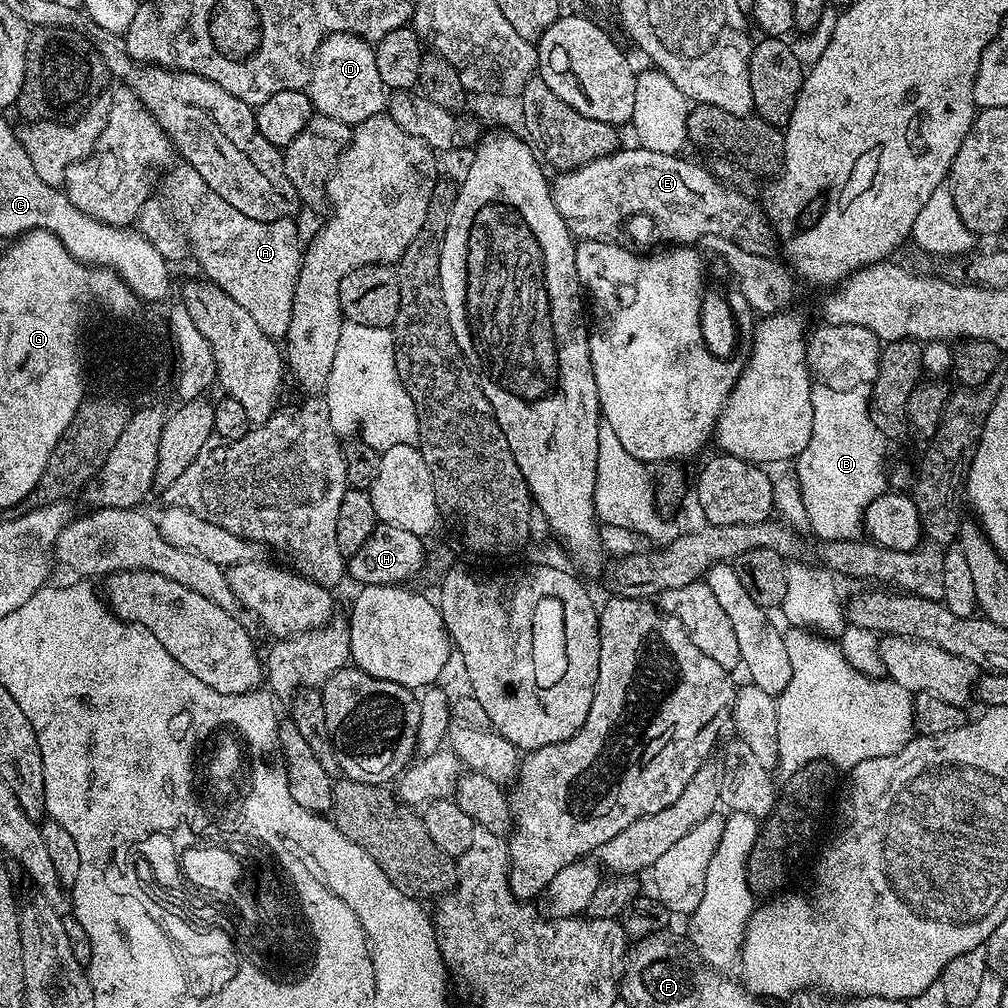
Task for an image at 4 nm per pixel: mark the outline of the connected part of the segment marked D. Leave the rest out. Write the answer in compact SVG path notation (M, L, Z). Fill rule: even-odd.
M350 32L325 35L312 64L310 95L312 107L319 115L346 122L349 126L381 115L386 108L386 89L378 78L375 47Z

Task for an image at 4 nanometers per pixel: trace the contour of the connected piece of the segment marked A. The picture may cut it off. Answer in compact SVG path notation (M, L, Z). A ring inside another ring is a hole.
M177 163L167 176L166 204L172 219L182 229L188 241L191 259L194 258L200 263L201 270L208 275L205 277L211 283L217 284L226 294L230 294L230 298L234 298L238 306L246 306L247 312L254 318L254 322L258 322L258 326L262 326L265 334L273 338L287 337L290 314L294 306L294 286L298 282L298 270L302 259L302 240L300 244L300 232L295 224L297 221L289 218L274 222L258 222L254 218L246 218L246 214L234 210L230 202L218 198L218 194L214 194L214 190L210 190L210 186L202 182L202 174L198 174L198 170L186 163Z

